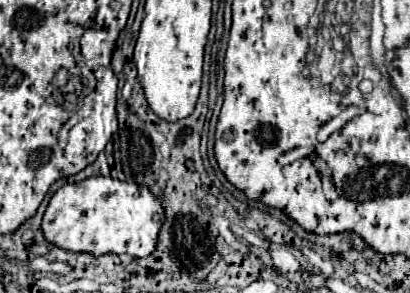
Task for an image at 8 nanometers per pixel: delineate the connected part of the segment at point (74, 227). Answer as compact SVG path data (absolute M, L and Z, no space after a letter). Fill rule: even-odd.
M95 176L61 186L47 204L41 230L47 242L69 252L93 256L129 254L133 258L145 258L155 250L163 220L165 214L161 204L157 204L157 198L145 186Z

